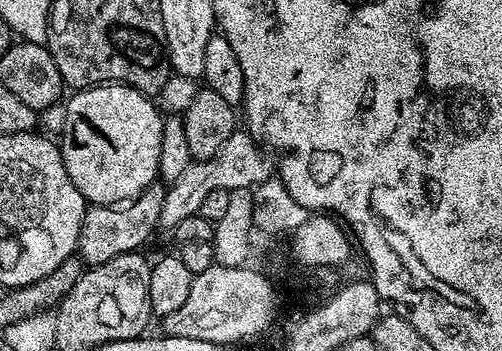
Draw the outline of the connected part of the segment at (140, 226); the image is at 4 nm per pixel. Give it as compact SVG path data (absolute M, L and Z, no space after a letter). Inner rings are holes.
M157 181L151 183L141 195L123 205L89 206L82 217L82 229L76 242L79 258L88 267L97 267L122 253L140 251L143 243L158 229L166 195L165 184Z

